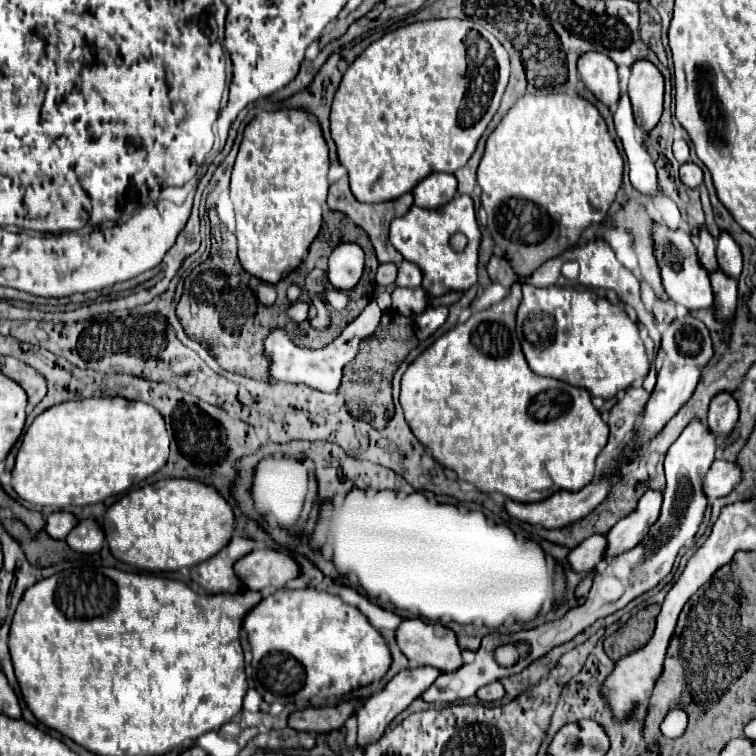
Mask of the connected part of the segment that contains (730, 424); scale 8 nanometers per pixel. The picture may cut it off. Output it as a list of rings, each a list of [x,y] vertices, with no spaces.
[[[720,392],[712,398],[708,410],[708,426],[714,434],[730,434],[738,422],[738,404],[730,392]]]

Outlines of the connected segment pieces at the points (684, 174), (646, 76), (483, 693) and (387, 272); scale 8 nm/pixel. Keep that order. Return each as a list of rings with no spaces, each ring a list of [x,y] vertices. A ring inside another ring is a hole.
[[[686,162],[680,166],[680,180],[688,188],[698,188],[702,184],[702,168],[696,166],[694,162]]]
[[[638,60],[632,64],[630,74],[630,102],[632,110],[640,112],[642,132],[650,132],[662,116],[662,98],[664,98],[664,78],[660,70],[648,62]]]
[[[492,682],[492,684],[486,684],[484,688],[480,688],[476,692],[476,696],[484,702],[494,702],[494,700],[500,700],[504,696],[504,688],[500,682]]]
[[[378,264],[378,270],[376,270],[376,284],[382,286],[382,288],[388,288],[394,284],[396,280],[396,264]]]

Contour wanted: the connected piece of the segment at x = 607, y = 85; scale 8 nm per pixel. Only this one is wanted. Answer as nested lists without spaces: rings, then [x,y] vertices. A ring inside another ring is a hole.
[[[584,52],[578,60],[578,74],[584,86],[608,108],[620,98],[616,64],[602,52]]]

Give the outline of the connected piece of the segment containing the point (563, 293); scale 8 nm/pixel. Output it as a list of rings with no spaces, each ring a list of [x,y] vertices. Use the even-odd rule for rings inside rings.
[[[524,284],[522,294],[524,298],[520,302],[516,316],[516,332],[532,372],[562,380],[578,388],[586,388],[592,396],[600,396],[604,400],[614,398],[620,390],[626,390],[632,382],[642,380],[648,374],[650,362],[646,358],[638,326],[628,318],[624,308],[610,304],[606,298],[598,296],[592,290],[578,292],[574,288],[560,288],[560,286],[536,288]]]

